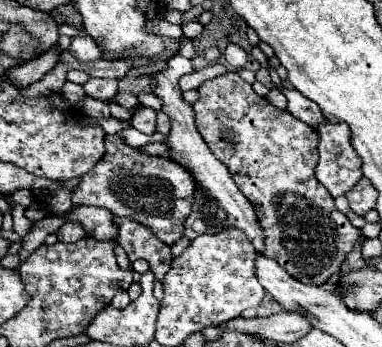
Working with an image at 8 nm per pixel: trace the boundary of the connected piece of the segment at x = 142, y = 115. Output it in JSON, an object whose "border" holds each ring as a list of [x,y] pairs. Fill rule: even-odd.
{"border":[[[138,105],[138,109],[132,115],[132,125],[134,125],[134,129],[138,129],[146,135],[154,133],[156,131],[156,111],[150,107]]]}

